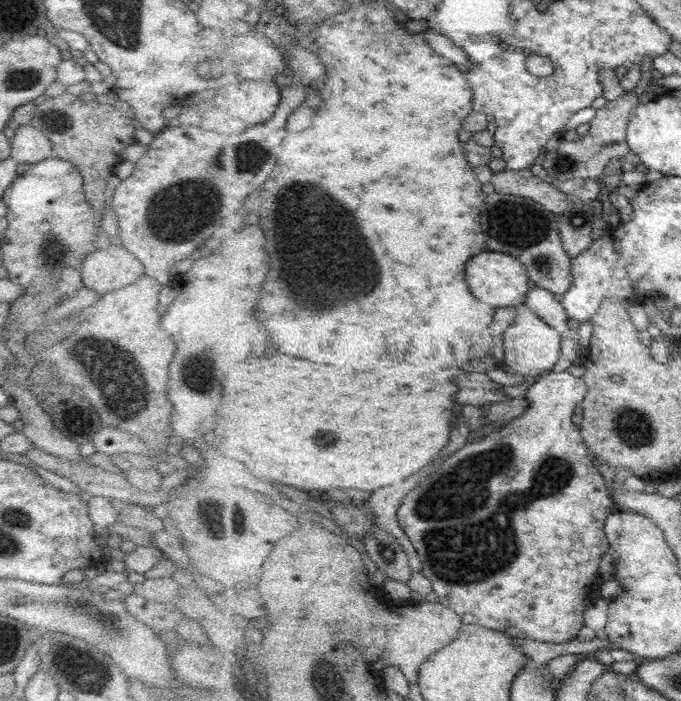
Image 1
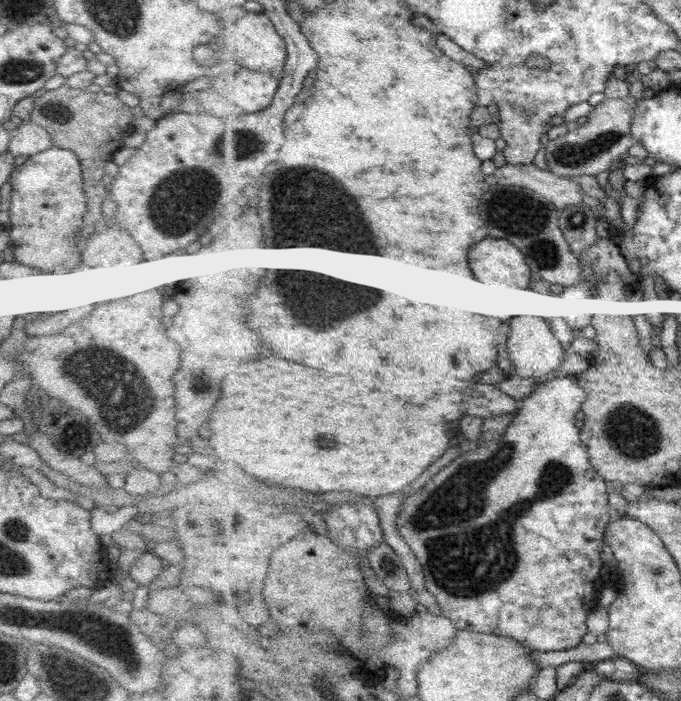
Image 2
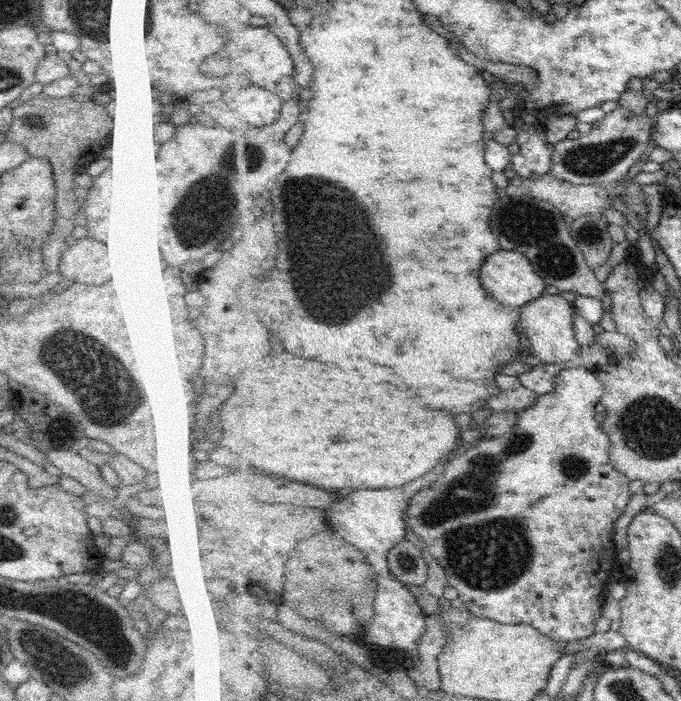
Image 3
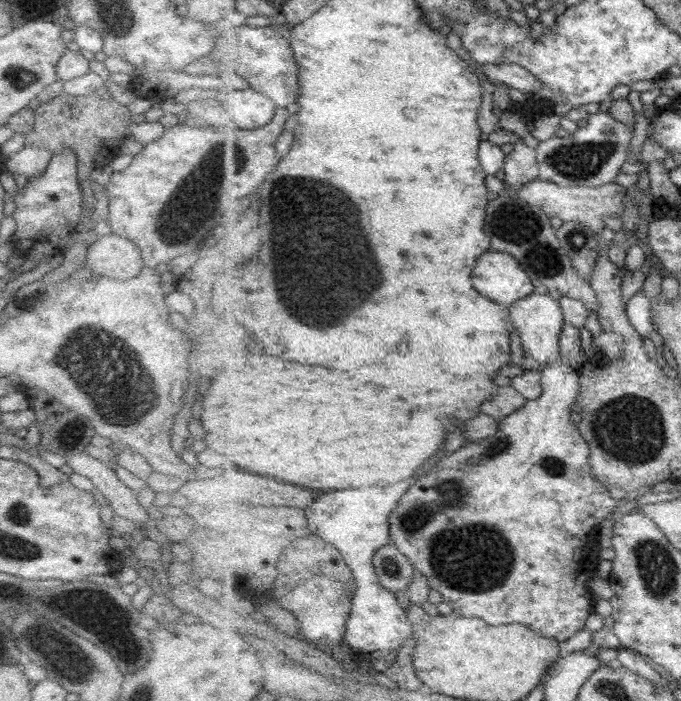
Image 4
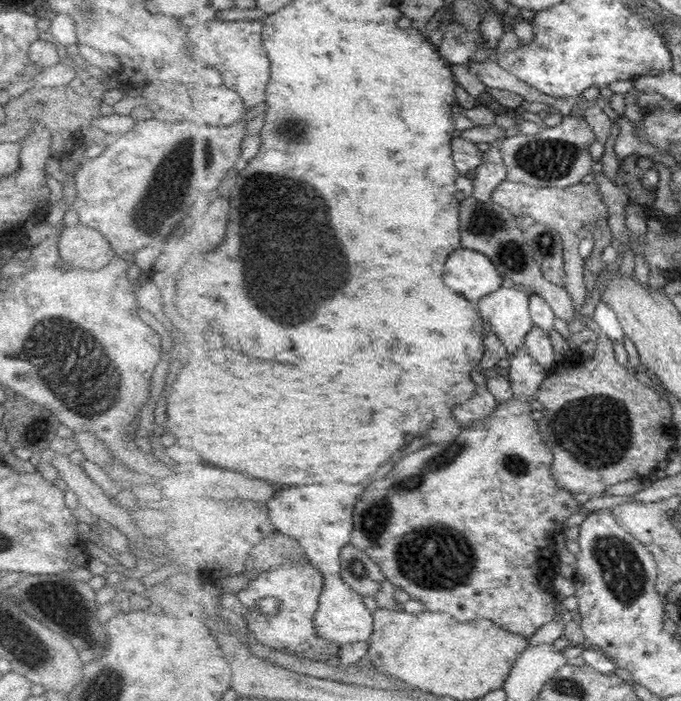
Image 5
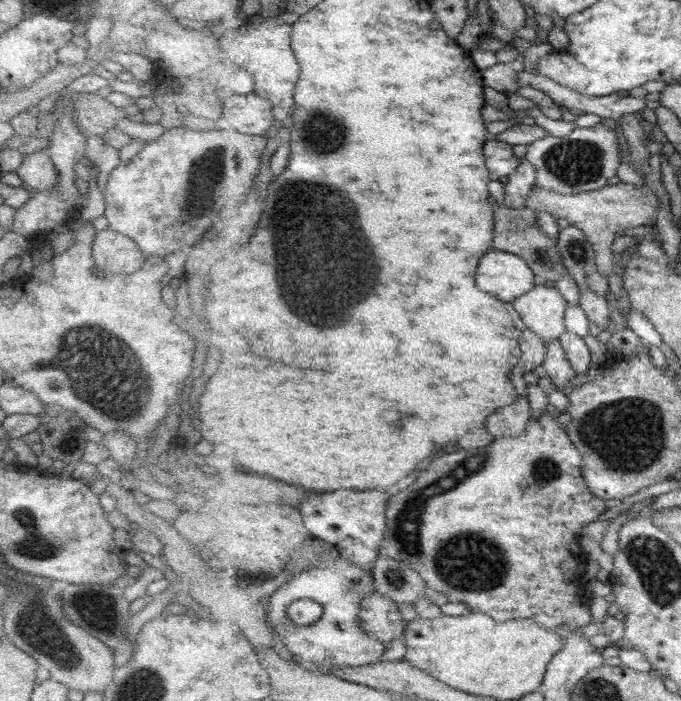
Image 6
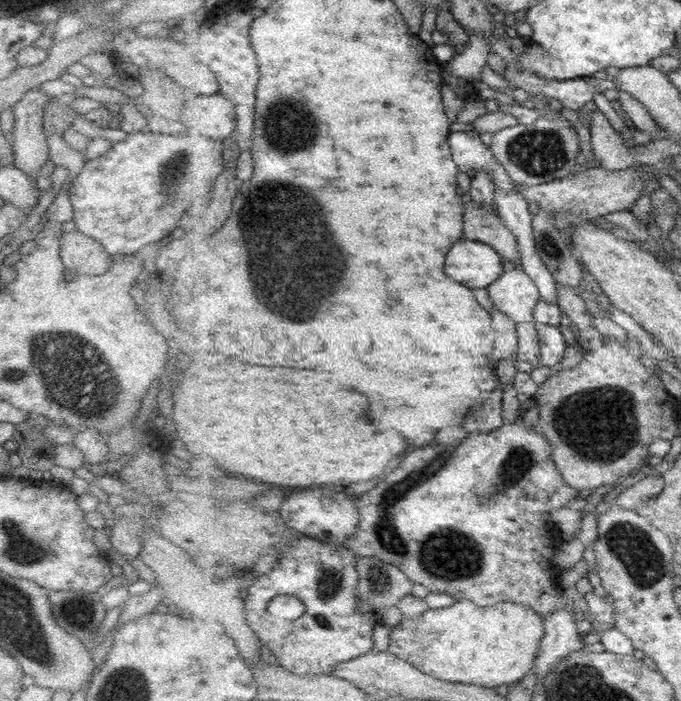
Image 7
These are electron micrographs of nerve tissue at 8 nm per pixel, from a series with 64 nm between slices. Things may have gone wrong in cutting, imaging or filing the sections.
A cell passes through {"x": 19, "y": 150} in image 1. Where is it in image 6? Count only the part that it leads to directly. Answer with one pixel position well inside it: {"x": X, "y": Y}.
{"x": 36, "y": 170}

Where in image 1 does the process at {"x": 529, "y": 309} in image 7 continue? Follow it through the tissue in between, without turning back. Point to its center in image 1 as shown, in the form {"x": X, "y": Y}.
{"x": 533, "y": 346}

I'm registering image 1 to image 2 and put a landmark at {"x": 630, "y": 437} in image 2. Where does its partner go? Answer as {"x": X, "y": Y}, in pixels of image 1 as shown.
{"x": 630, "y": 433}

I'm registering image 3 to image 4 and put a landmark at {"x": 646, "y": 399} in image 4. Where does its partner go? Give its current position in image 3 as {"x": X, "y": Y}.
{"x": 667, "y": 398}

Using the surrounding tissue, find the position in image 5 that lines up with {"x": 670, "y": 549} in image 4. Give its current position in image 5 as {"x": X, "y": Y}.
{"x": 635, "y": 549}

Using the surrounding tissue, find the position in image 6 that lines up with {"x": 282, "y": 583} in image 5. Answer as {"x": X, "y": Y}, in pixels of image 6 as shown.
{"x": 318, "y": 588}

